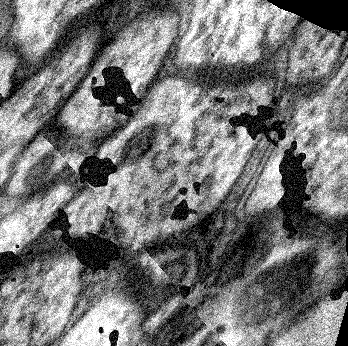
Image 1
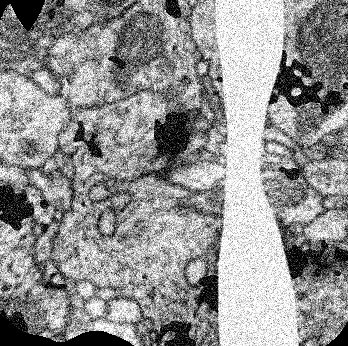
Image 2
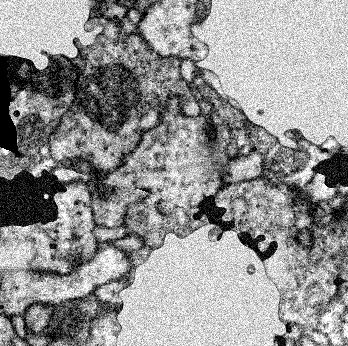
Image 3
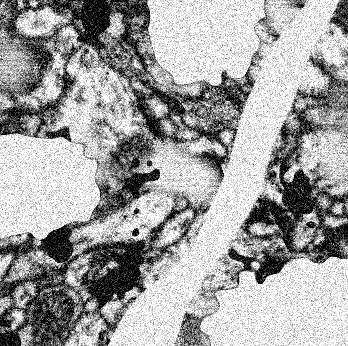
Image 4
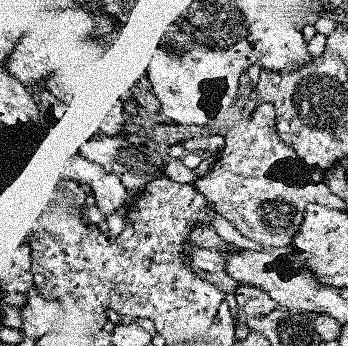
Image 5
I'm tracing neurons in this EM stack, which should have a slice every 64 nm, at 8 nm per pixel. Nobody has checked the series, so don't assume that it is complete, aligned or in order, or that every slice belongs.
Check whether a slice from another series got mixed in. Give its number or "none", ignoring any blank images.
1

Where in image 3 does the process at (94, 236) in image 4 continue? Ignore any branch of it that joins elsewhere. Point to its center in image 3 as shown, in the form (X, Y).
(17, 289)

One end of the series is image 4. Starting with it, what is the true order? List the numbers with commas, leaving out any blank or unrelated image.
4, 5, 3, 2

